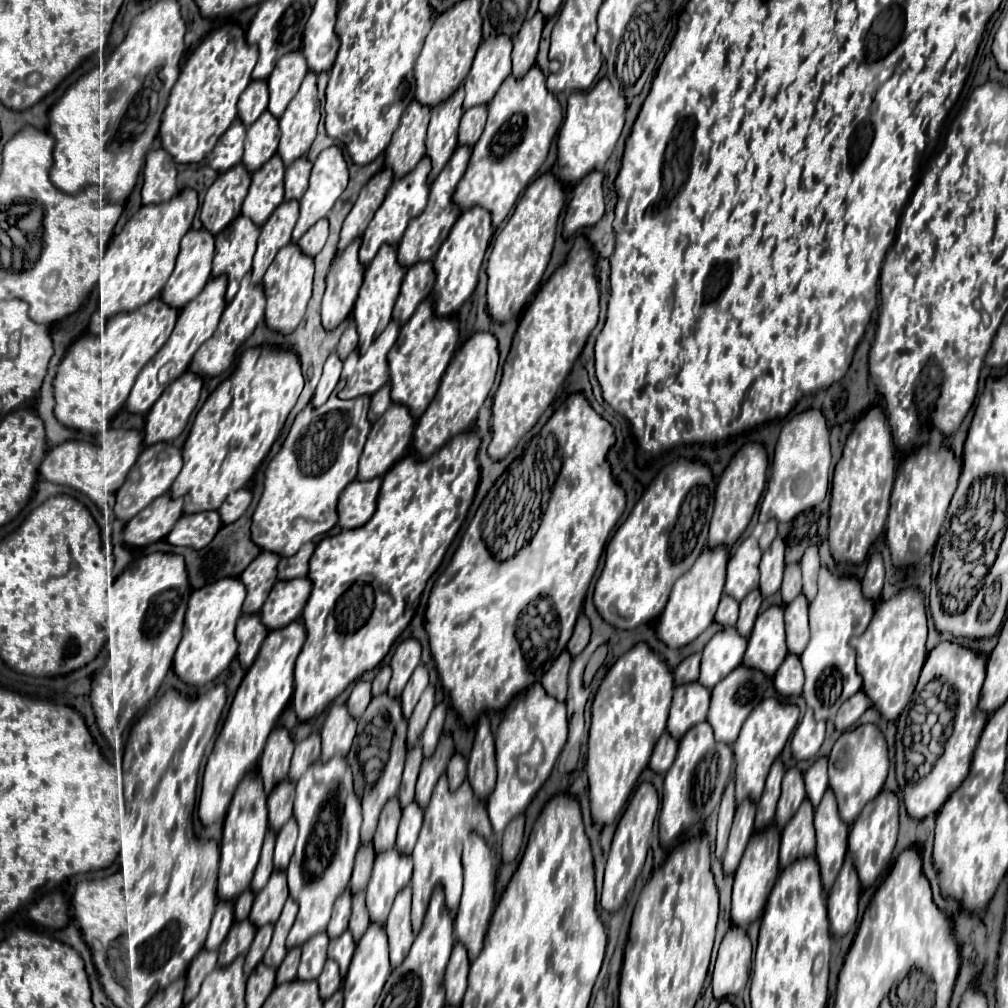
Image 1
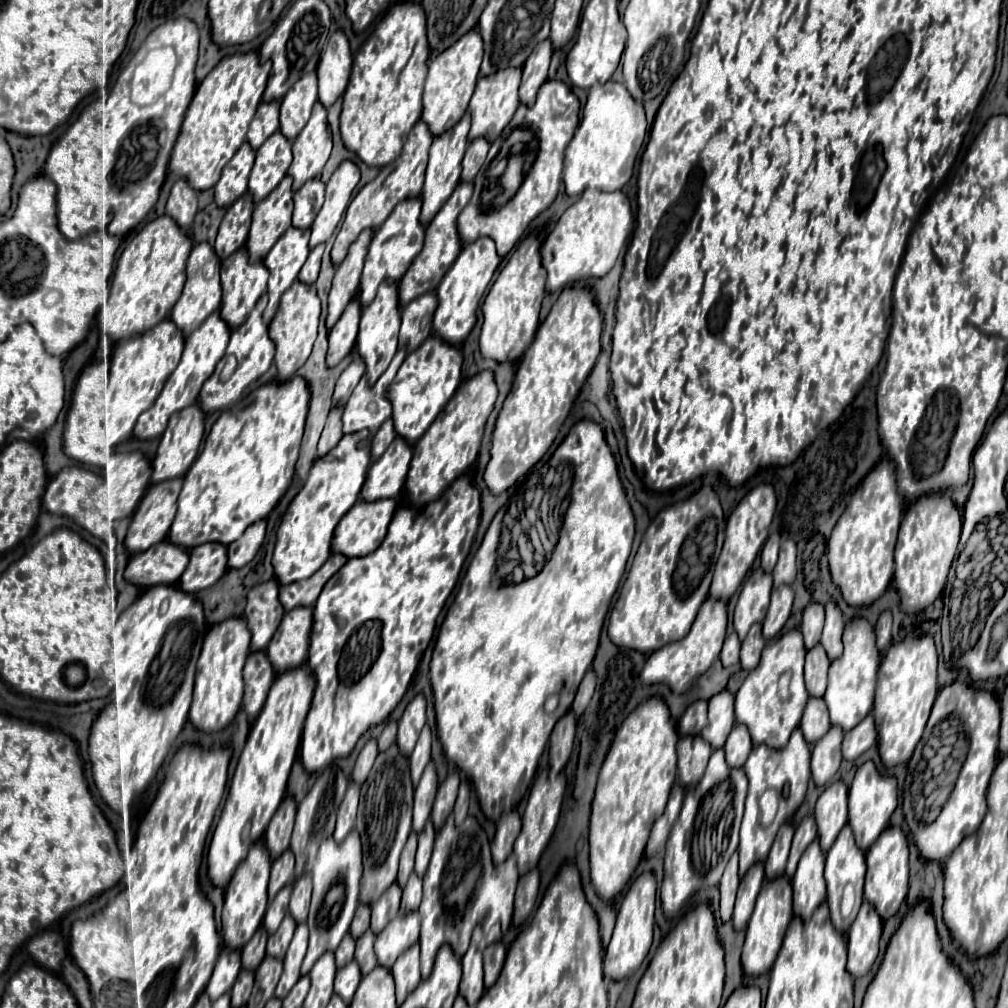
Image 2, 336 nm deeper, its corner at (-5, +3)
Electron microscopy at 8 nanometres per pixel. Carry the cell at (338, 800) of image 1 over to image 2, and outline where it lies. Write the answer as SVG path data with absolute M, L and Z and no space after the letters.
M355 829L341 843L333 841L333 837L327 837L325 841L321 841L317 857L315 857L315 867L313 867L313 897L311 897L309 917L307 917L309 947L307 947L305 961L301 965L303 975L311 971L313 963L325 951L335 951L343 935L349 931L351 919L359 905L359 889L361 889L361 875L363 875L361 863L363 863L361 861L361 841Z

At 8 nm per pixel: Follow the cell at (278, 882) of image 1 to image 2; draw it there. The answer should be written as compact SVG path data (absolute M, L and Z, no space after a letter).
M287 913L279 925L279 929L275 933L269 935L269 941L267 941L267 955L271 957L285 957L285 951L289 947L289 941L293 937L293 931L295 931L295 919L291 917L291 913Z

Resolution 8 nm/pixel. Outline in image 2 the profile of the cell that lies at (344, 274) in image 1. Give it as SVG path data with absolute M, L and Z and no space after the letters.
M353 297L353 301L349 301L337 325L333 325L333 329L329 331L329 351L327 351L329 367L337 365L353 349L357 327L359 327L359 317L361 317L361 303L357 297Z

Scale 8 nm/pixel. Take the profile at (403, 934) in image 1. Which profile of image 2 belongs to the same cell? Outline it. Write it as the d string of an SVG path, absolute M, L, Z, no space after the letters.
M413 945L413 949L405 949L405 953L401 953L401 957L395 961L391 973L393 973L395 989L397 989L397 1005L401 1005L405 1001L405 997L421 981L421 975L419 975L419 945Z

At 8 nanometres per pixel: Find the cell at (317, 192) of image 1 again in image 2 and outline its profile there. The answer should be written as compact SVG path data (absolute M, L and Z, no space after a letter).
M343 161L331 175L325 189L325 203L311 225L311 241L309 241L311 249L319 243L325 243L331 237L349 205L351 193L357 187L357 183L359 183L357 165L351 161Z

